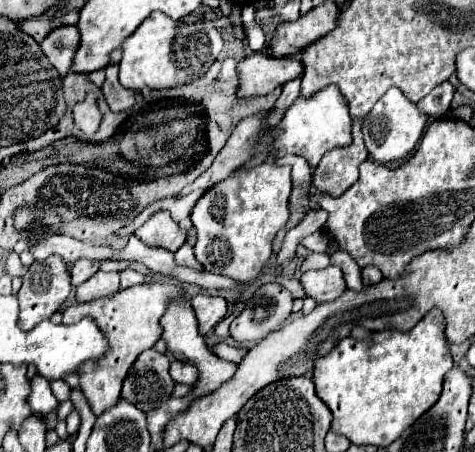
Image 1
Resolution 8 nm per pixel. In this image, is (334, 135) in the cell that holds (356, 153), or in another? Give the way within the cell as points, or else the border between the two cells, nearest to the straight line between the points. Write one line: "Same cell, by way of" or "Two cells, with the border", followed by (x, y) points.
Two cells, with the border (314, 169), (317, 169), (317, 166), (319, 166), (327, 152), (350, 146), (352, 142), (352, 125), (355, 120)

